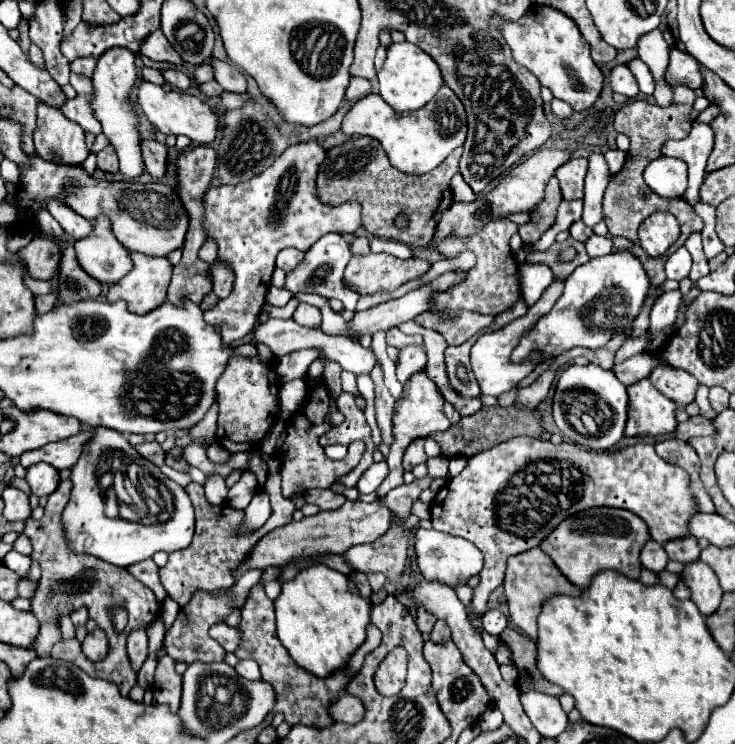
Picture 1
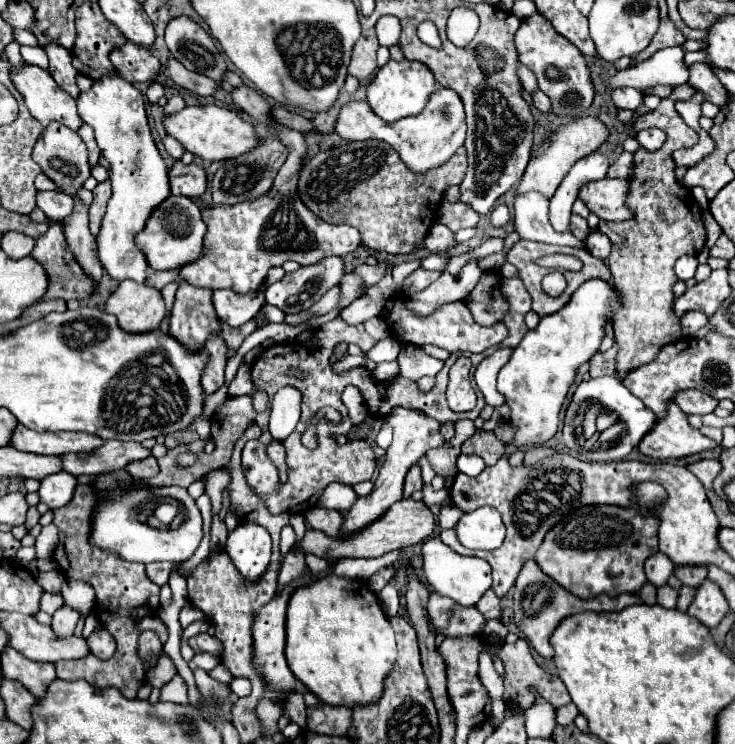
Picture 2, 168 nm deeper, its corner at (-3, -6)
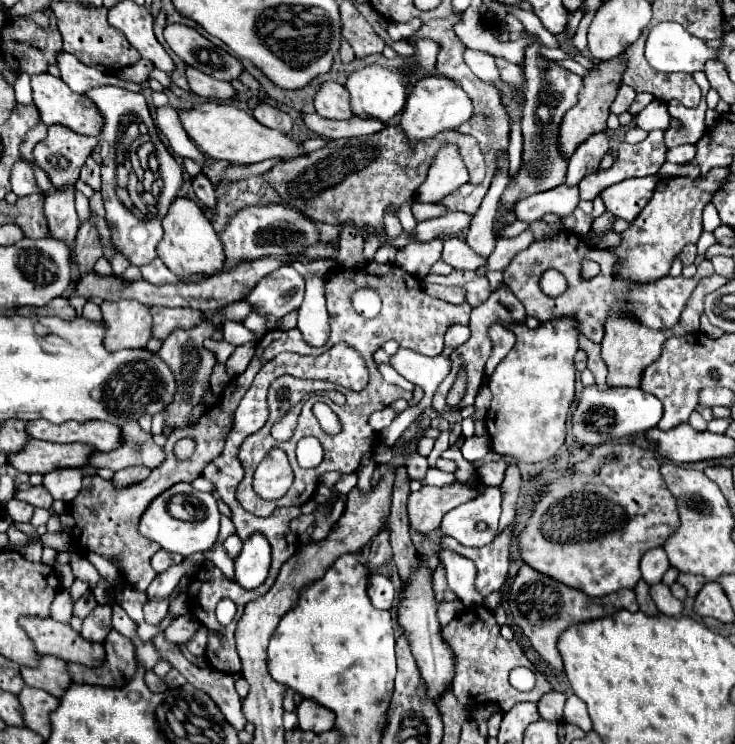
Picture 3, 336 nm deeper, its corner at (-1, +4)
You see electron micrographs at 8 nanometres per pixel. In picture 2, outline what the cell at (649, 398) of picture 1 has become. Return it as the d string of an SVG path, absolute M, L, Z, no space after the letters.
M669 404L665 418L641 440L641 454L653 460L675 460L699 454L703 450L717 448L719 444L711 438L705 438L699 430L691 428L687 414L683 414L675 404Z

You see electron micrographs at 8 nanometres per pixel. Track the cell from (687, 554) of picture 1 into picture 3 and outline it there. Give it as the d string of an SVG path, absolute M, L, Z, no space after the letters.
M679 572L677 582L679 582L679 584L683 584L683 586L687 588L689 596L693 598L693 596L697 594L697 590L701 590L701 586L703 586L707 580L705 580L705 578L701 578L699 574L687 574L687 572Z

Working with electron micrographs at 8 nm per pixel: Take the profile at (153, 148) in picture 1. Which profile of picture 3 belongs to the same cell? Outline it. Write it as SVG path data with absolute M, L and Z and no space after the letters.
M201 172L201 174L197 174L197 176L191 180L191 184L193 184L193 190L195 190L197 198L199 198L203 204L207 204L209 210L213 210L213 208L215 208L215 188L213 188L213 184L209 182L209 178Z

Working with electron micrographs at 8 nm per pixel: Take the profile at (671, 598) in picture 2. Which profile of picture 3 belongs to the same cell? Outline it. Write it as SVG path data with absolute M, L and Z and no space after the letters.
M663 582L651 586L651 598L653 598L653 602L657 604L659 612L663 612L663 614L681 614L681 610L683 610L683 602L677 600L677 598L671 594L669 586L663 584Z

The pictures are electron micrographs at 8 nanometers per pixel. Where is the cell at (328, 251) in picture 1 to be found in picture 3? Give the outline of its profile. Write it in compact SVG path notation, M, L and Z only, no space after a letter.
M281 266L273 274L267 274L255 286L255 290L249 294L247 300L255 306L255 312L267 316L267 328L275 328L275 324L281 316L285 316L285 314L289 314L301 306L303 294L305 294L305 278L293 266Z

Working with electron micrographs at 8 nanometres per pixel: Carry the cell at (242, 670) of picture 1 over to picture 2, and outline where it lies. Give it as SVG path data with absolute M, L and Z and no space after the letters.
M235 678L235 680L229 684L229 688L231 688L231 692L233 692L235 696L239 696L239 698L251 694L251 682L249 682L247 678Z

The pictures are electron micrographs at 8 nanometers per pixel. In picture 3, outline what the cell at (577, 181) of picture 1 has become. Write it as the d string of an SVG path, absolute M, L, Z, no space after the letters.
M659 176L627 178L623 182L617 182L609 188L605 188L599 194L599 198L603 200L607 212L611 212L611 214L615 214L627 222L633 222L633 218L649 202L657 182L659 182Z

